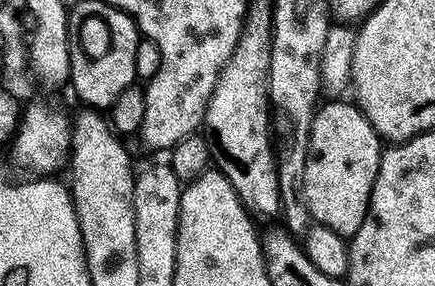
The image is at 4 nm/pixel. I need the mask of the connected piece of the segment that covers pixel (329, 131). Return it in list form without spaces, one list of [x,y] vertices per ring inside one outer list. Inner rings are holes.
[[[326,103],[314,112],[314,120],[310,126],[310,142],[306,152],[306,168],[304,169],[304,189],[302,194],[306,200],[306,208],[310,210],[313,222],[322,223],[343,237],[352,237],[356,229],[364,221],[370,204],[372,185],[376,181],[376,173],[380,165],[380,157],[384,150],[383,140],[362,112],[361,107],[350,103]]]

